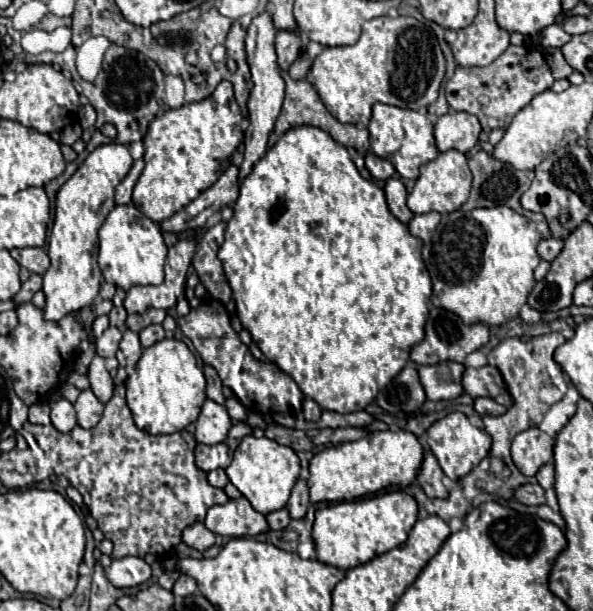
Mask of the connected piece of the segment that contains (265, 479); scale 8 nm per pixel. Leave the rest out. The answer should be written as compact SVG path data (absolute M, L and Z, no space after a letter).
M244 437L238 449L234 451L232 463L226 469L228 479L232 485L252 503L252 507L264 515L282 509L288 503L290 491L300 475L300 459L298 455L284 445L278 445L276 441L268 437Z

